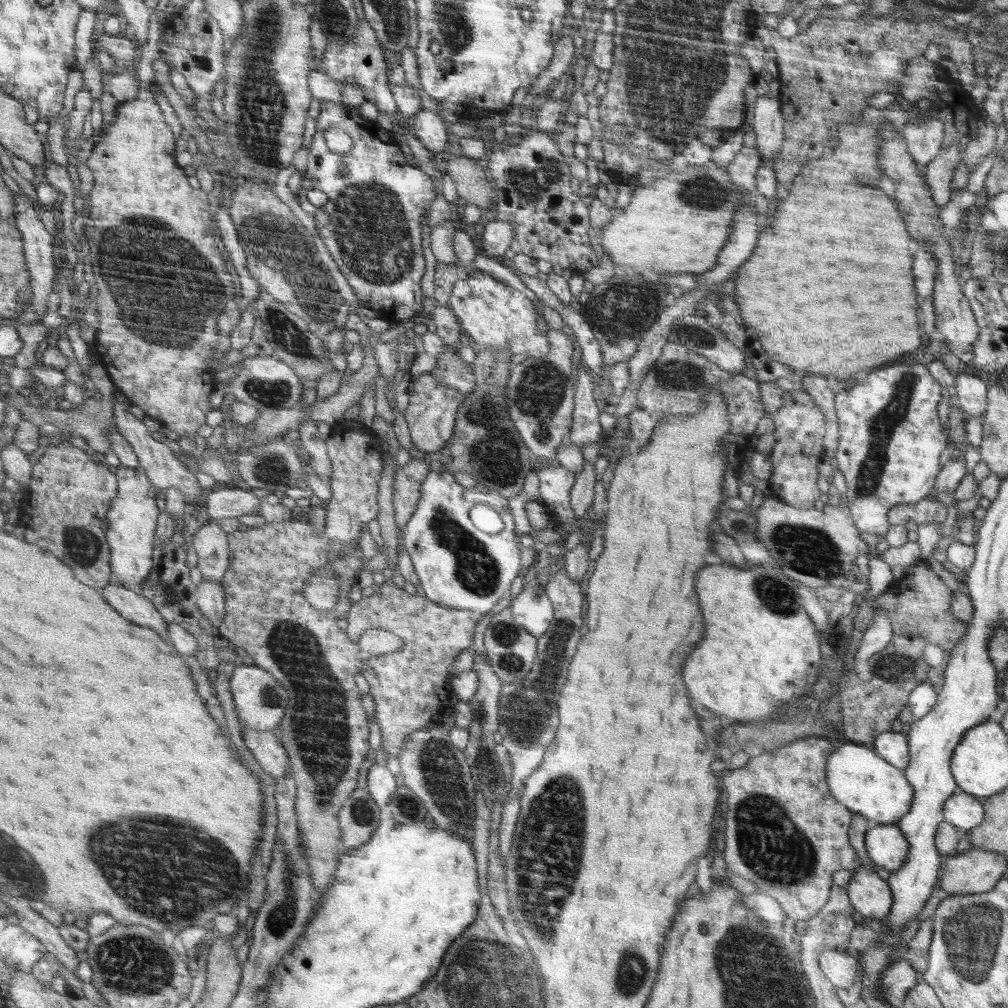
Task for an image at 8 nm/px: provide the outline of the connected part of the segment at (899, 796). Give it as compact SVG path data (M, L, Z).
M844 744L832 754L830 760L830 789L838 801L869 821L878 825L892 825L902 819L912 808L915 789L905 776L905 771L890 764L884 757L861 744Z

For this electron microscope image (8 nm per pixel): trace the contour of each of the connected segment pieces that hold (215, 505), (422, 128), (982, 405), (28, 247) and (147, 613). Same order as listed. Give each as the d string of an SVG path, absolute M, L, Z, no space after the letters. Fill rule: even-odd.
M221 485L207 491L205 511L209 520L219 522L222 518L258 513L262 501L246 487Z
M420 110L414 116L414 136L431 153L439 154L448 146L447 128L443 118L430 110Z
M960 373L955 378L958 406L968 418L984 416L987 409L988 384L976 373Z
M14 193L14 196L17 196L16 205L18 206L17 227L21 229L24 236L25 260L28 261L31 283L33 284L34 300L31 300L31 304L37 314L36 323L42 324L44 314L49 310L47 298L53 292L53 278L55 277L54 256L52 255L53 236L44 228L30 198L24 193Z
M117 583L110 584L110 587L102 588L99 592L106 596L106 600L110 600L110 604L114 604L114 608L118 608L118 612L122 612L122 616L134 620L136 624L154 628L154 632L169 640L169 622L157 612L149 598L132 589L122 588Z

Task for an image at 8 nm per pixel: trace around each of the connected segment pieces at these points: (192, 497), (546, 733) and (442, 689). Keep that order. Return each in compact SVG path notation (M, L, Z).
M116 390L113 392L113 417L115 420L115 428L128 441L128 444L133 448L135 455L138 457L139 464L145 470L146 476L152 481L153 485L158 488L161 502L166 496L166 490L177 488L188 498L190 505L198 508L197 502L200 500L201 487L195 477L194 472L190 471L187 466L175 455L170 447L156 441L142 419L138 419L130 413L129 408L132 404L127 396L122 394L122 391Z
M561 570L554 575L552 581L548 582L545 586L546 596L548 596L554 603L554 616L553 623L550 624L549 630L544 635L537 638L537 658L533 664L532 670L520 683L505 683L502 684L501 694L499 697L499 725L498 732L502 735L502 745L507 747L509 757L512 765L511 774L511 789L506 794L508 800L514 797L520 797L526 780L529 776L537 770L538 764L542 762L542 754L546 750L546 746L554 740L554 734L558 730L558 702L562 692L562 686L566 682L568 676L568 664L571 663L572 656L576 652L576 646L580 642L580 626L582 626L582 592L580 592L580 584L570 580L566 576L565 570Z
M387 576L384 584L376 588L376 592L370 597L362 597L357 603L353 603L350 612L346 614L348 627L347 635L353 640L362 640L362 636L366 636L366 632L370 632L370 628L384 628L398 635L404 643L404 646L390 654L377 656L378 660L370 660L370 666L366 666L370 680L368 684L368 692L372 692L374 702L376 702L375 713L378 724L381 728L381 747L389 755L398 756L402 751L402 744L406 736L411 732L420 729L427 729L436 723L439 723L444 712L454 710L454 688L452 688L453 660L457 654L472 646L472 638L474 638L474 626L476 626L476 618L472 618L472 611L454 609L438 606L429 597L418 593L414 596L408 596L403 589L398 588L389 576Z

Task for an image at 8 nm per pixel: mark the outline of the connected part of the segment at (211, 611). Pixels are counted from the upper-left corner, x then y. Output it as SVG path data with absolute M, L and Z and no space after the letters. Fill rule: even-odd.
M202 580L197 586L197 605L200 614L210 622L210 626L219 628L226 616L225 593L218 582Z

